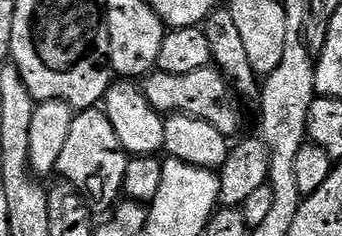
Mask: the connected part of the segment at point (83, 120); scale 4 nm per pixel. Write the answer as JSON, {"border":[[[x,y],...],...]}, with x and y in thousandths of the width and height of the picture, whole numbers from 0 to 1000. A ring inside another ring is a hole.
{"border":[[[287,453],[243,462],[219,475],[211,559],[175,657],[164,733],[184,771],[219,792],[254,856],[330,873],[360,831],[363,725],[374,725],[380,669],[342,589],[339,551],[310,475]]]}

